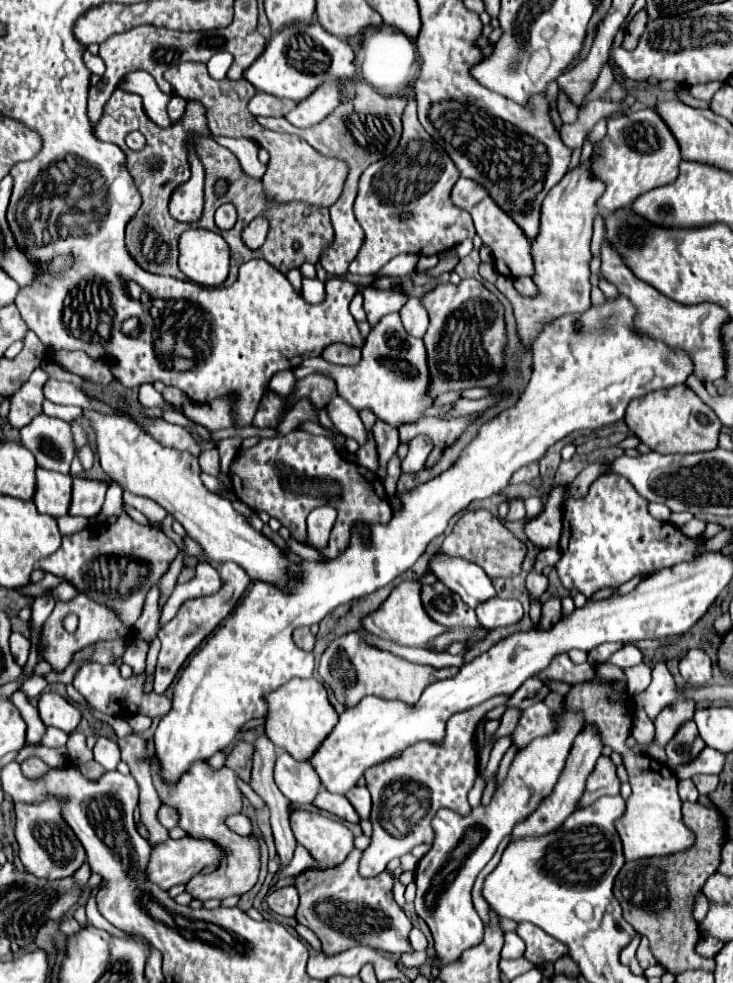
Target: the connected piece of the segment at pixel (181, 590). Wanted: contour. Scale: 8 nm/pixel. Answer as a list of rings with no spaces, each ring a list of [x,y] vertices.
[[[199,562],[197,568],[195,568],[195,576],[193,576],[189,582],[185,582],[185,584],[175,586],[173,594],[171,594],[169,600],[165,602],[163,614],[161,614],[161,626],[163,626],[165,622],[169,622],[169,620],[177,614],[179,606],[181,606],[187,598],[207,596],[207,594],[217,592],[219,588],[221,588],[221,578],[219,578],[217,570],[215,570],[211,564],[207,564],[207,562]]]

